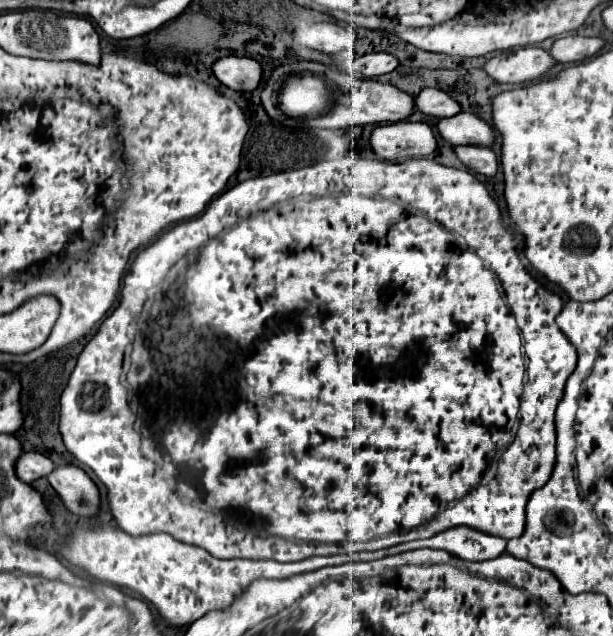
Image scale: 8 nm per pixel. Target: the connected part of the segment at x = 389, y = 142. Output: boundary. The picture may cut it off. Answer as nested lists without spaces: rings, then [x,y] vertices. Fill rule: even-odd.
[[[400,120],[388,126],[378,126],[370,134],[370,148],[382,160],[428,156],[436,150],[436,138],[428,124]]]

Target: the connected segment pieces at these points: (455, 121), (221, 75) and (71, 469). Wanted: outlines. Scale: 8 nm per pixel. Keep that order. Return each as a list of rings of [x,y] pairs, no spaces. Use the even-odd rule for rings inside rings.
[[[458,112],[450,118],[438,120],[440,136],[452,144],[472,144],[472,146],[490,146],[494,142],[492,128],[470,112]]]
[[[224,56],[212,64],[214,76],[228,88],[252,92],[260,84],[260,64],[246,56]]]
[[[74,464],[56,466],[46,478],[70,512],[78,516],[98,514],[98,488],[82,468]]]

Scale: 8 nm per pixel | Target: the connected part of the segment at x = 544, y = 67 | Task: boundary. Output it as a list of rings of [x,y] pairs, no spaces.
[[[524,46],[500,52],[482,66],[490,78],[502,84],[522,84],[552,72],[552,56],[538,46]]]

